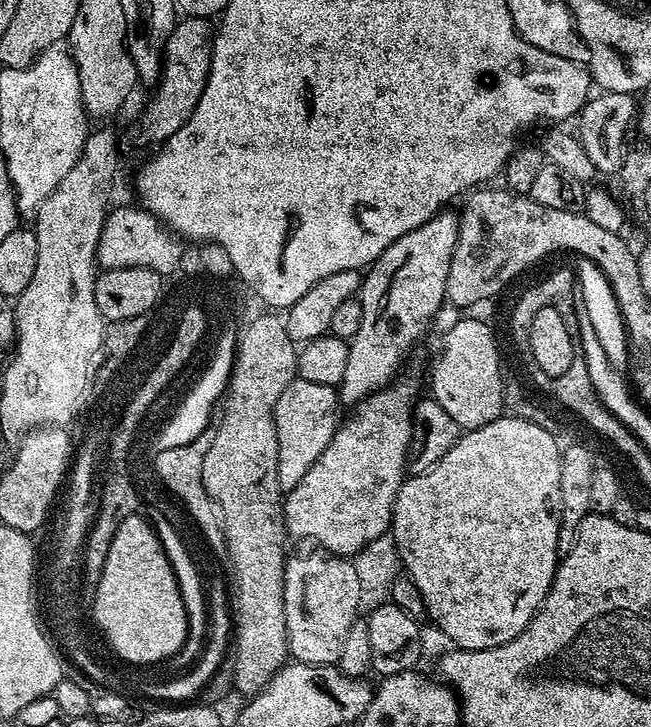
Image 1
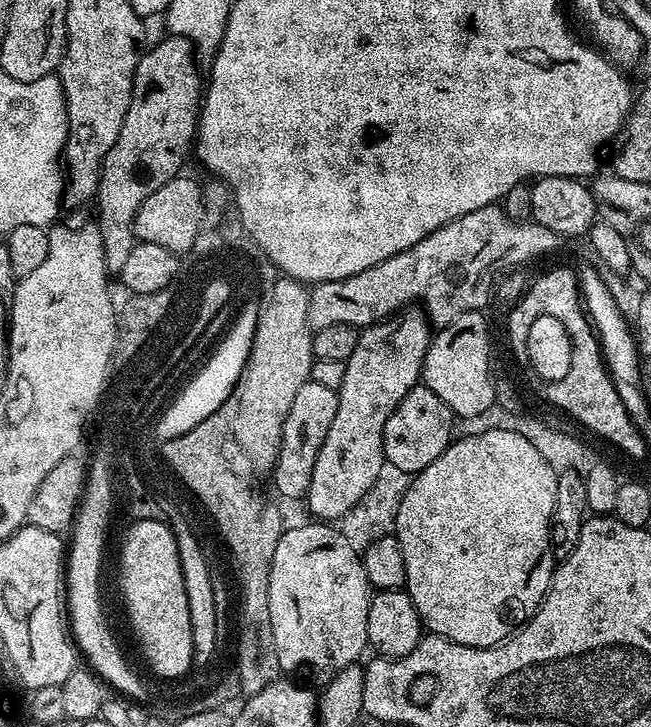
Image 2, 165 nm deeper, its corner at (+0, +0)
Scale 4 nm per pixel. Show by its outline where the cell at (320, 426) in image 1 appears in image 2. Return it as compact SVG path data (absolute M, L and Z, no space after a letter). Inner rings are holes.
M311 378L304 383L302 390L298 390L294 402L290 405L290 414L286 414L280 453L274 469L274 482L276 480L277 493L280 496L296 499L307 497L310 474L314 474L318 450L322 450L322 442L326 442L326 434L338 410L336 394L337 389L318 386L318 382L314 382Z

